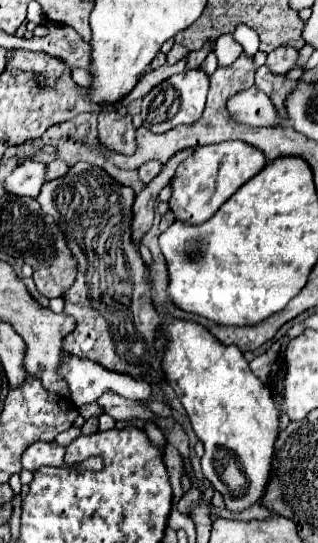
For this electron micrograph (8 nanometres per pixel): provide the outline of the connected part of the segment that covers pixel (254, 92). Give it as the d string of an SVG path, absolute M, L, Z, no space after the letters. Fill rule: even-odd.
M256 86L238 92L228 100L228 112L238 124L248 126L282 126L284 118L278 114L270 98Z

